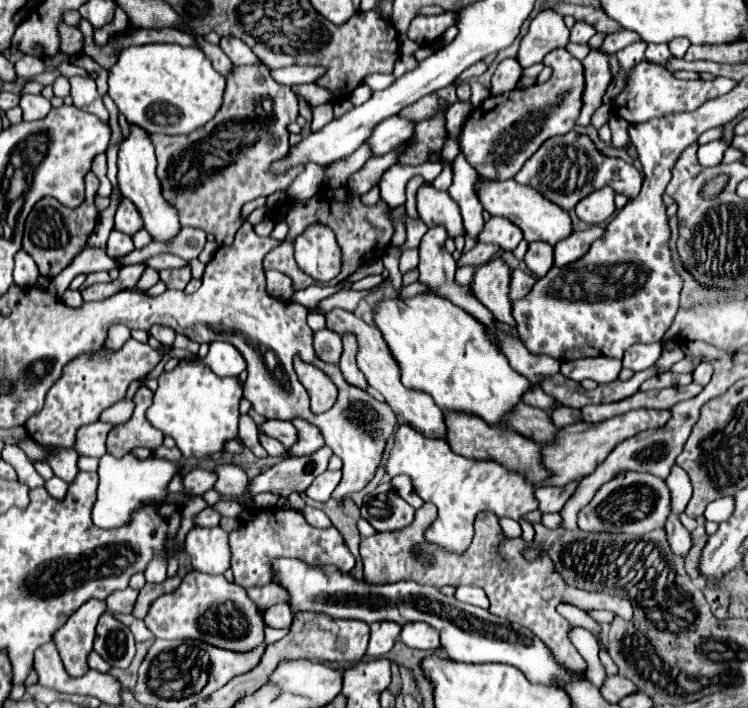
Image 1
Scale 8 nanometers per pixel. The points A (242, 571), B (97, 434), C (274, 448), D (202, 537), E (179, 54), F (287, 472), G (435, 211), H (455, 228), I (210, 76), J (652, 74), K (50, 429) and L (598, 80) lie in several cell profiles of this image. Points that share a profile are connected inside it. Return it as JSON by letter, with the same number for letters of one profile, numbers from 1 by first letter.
{"A":1,"B":2,"C":3,"D":4,"E":5,"F":6,"G":7,"H":7,"I":5,"J":8,"K":9,"L":10}

